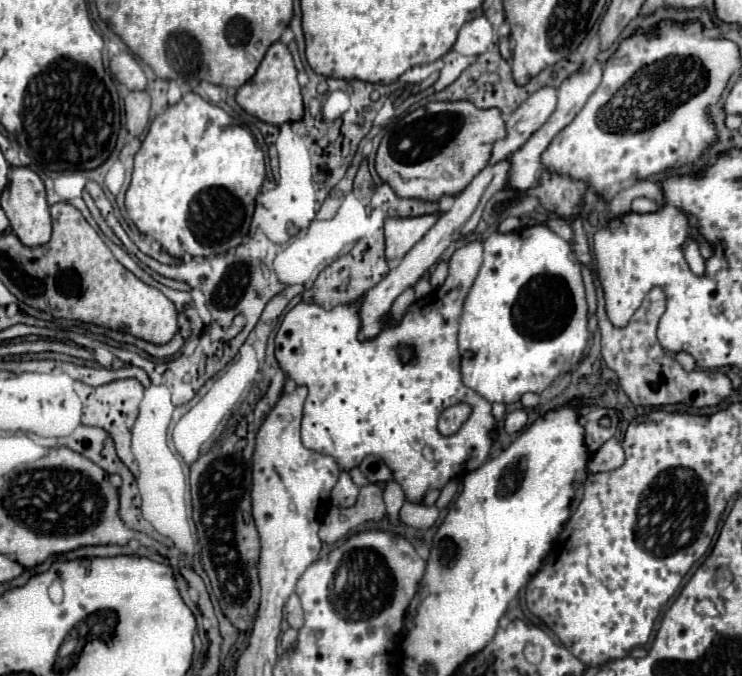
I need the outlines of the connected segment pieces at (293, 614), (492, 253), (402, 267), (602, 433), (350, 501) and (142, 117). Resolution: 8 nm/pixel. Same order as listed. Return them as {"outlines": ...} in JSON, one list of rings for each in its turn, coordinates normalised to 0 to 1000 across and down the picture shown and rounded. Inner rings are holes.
{"outlines":[[[[394,879],[385,891],[385,917],[399,932],[407,926],[407,896],[404,896],[404,888],[399,879]]],[[[736,334],[674,346],[666,343],[652,358],[652,388],[625,444],[617,512],[623,530],[623,562],[658,595],[690,598],[709,580],[730,580],[747,559],[768,550],[787,527],[792,494],[792,453],[787,417],[768,361]]],[[[685,237],[679,240],[671,240],[666,246],[655,246],[644,260],[639,260],[639,266],[633,269],[633,275],[628,275],[617,290],[615,290],[615,299],[612,305],[596,317],[596,322],[580,337],[580,343],[574,346],[574,352],[569,352],[569,358],[563,358],[563,364],[558,364],[539,388],[534,388],[528,393],[528,399],[523,402],[523,408],[518,414],[512,414],[501,429],[496,429],[485,447],[485,491],[482,491],[482,503],[501,503],[507,500],[518,479],[523,476],[526,470],[526,456],[531,450],[531,444],[547,429],[547,426],[555,426],[566,411],[569,405],[574,405],[593,382],[593,376],[612,358],[612,355],[620,355],[625,352],[628,346],[633,346],[647,320],[650,320],[650,311],[655,305],[655,299],[668,287],[674,284],[679,275],[682,275],[682,263],[685,263]]],[[[827,604],[792,607],[787,615],[782,615],[779,624],[787,630],[787,657],[790,657],[792,669],[795,669],[795,672],[803,672],[806,663],[830,642],[830,633],[833,633],[833,609],[830,609]],[[814,612],[825,618],[825,630],[822,630],[822,633],[811,633],[811,630],[806,627],[806,621],[809,621]]],[[[458,698],[458,707],[447,725],[447,746],[450,749],[458,749],[458,751],[472,751],[480,746],[480,737],[482,737],[482,719],[474,713],[472,701],[469,698]]],[[[175,136],[167,148],[170,157],[170,189],[178,201],[189,201],[199,183],[202,172],[202,142],[199,136]]]]}

